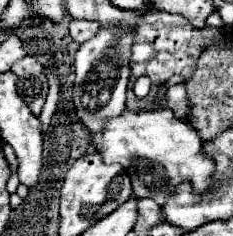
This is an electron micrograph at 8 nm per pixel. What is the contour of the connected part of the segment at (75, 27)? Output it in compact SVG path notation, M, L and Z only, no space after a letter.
M73 19L71 25L69 25L69 29L71 29L71 37L73 37L77 43L85 43L87 39L91 39L91 37L97 33L99 25L97 25L95 21L87 21L87 19L83 19L83 21Z

